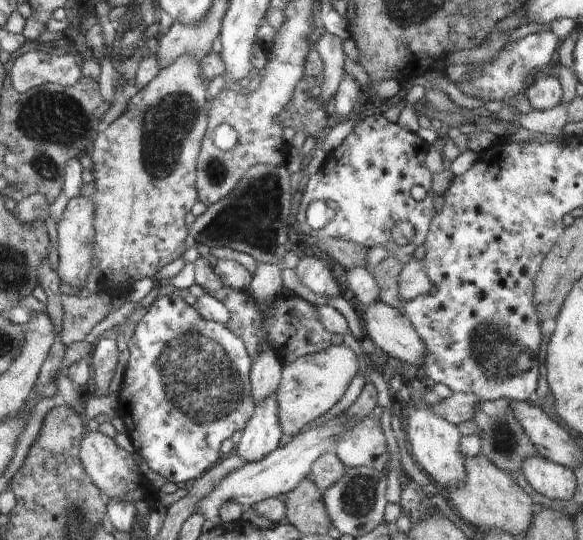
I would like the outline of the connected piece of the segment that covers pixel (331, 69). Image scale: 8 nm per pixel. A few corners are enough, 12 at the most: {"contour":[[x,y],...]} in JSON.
{"contour":[[330,31],[315,42],[324,65],[322,92],[325,103],[336,95],[344,77],[346,56],[342,41]]}

